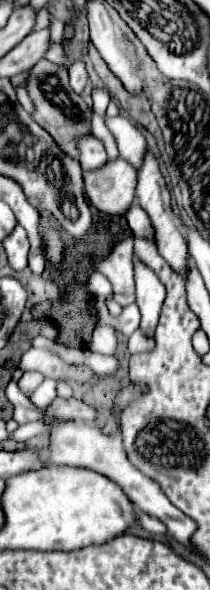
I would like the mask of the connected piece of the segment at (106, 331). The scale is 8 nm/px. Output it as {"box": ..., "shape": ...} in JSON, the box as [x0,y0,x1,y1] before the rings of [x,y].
{"box":[88,325,118,355],"shape":[[[96,325],[88,349],[96,351],[96,353],[104,353],[104,355],[114,355],[116,347],[118,347],[116,331],[108,325]]]}

